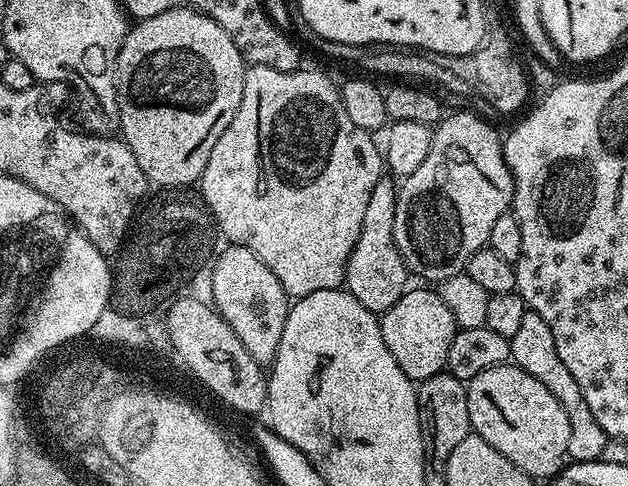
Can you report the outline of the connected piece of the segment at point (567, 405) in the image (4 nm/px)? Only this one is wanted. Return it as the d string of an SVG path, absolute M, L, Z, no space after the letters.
M527 309L524 320L520 323L516 336L510 339L510 362L518 366L528 376L536 376L556 400L560 400L560 408L568 412L568 424L570 425L570 435L568 436L567 459L570 462L596 461L601 459L607 452L606 445L608 439L604 428L596 424L596 416L592 416L592 411L588 408L588 403L584 401L583 394L580 393L580 387L576 384L572 372L564 368L564 360L556 352L556 339L552 337L548 324L544 324L543 318L535 310Z

